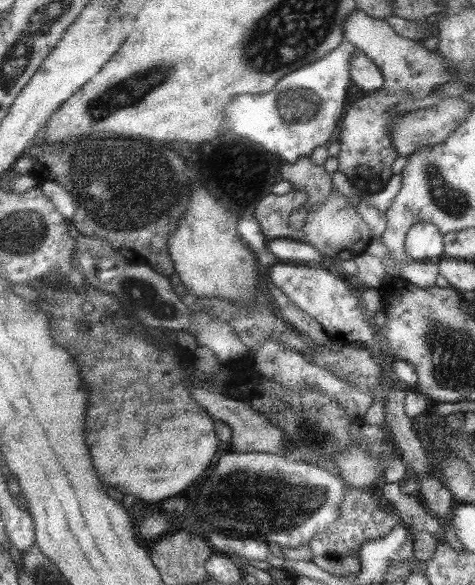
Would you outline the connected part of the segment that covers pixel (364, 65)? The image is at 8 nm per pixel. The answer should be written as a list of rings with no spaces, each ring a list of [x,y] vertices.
[[[356,49],[356,53],[349,56],[347,68],[351,84],[359,87],[364,94],[381,89],[383,80],[379,70],[361,51]]]

